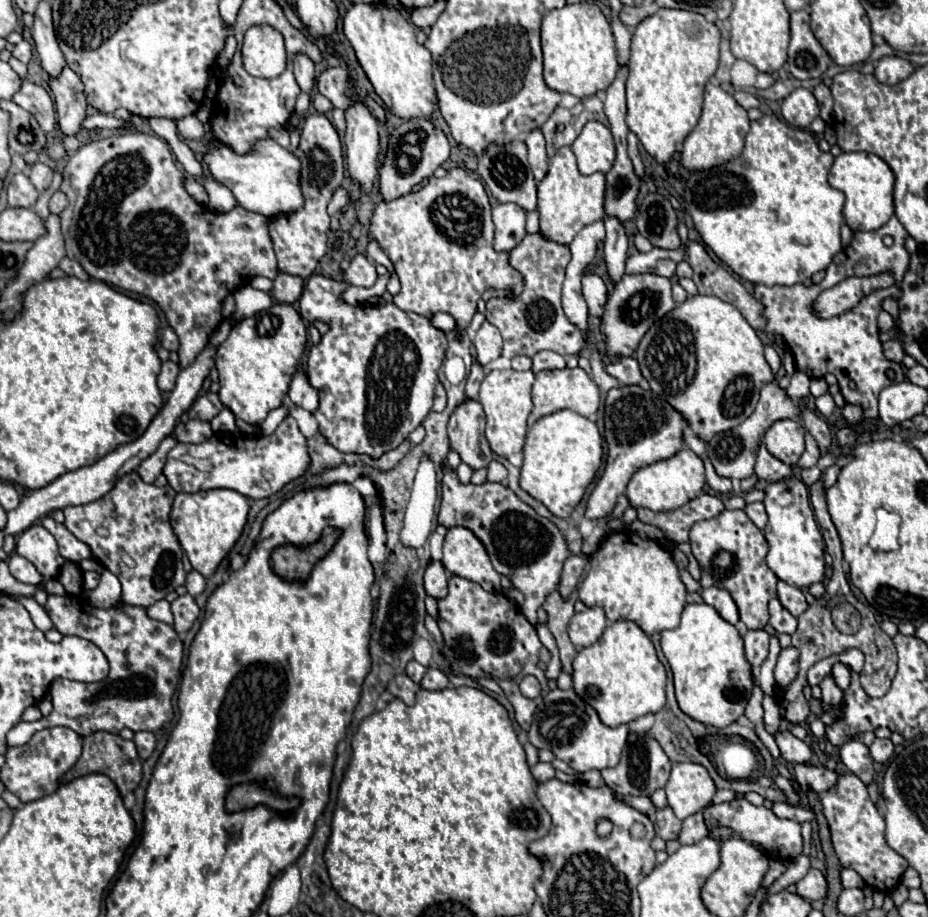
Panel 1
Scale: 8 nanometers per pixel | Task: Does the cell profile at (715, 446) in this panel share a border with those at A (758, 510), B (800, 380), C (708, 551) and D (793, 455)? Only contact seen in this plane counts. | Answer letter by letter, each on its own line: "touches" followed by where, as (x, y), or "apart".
A: apart
B: touches (790, 397)
C: apart
D: touches (776, 421)

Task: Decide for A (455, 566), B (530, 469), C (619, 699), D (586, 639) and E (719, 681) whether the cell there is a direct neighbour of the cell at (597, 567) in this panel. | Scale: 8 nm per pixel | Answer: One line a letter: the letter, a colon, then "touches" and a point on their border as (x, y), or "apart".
A: apart
B: apart
C: touches (634, 622)
D: touches (601, 609)
E: touches (679, 620)

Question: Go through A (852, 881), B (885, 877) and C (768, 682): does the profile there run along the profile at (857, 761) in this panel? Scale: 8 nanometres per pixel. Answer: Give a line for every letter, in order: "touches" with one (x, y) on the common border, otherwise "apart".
A: apart
B: touches (859, 778)
C: apart

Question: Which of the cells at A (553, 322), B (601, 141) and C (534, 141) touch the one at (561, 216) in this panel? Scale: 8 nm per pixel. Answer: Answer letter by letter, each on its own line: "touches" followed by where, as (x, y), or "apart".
A: touches (551, 240)
B: touches (578, 167)
C: touches (546, 171)

